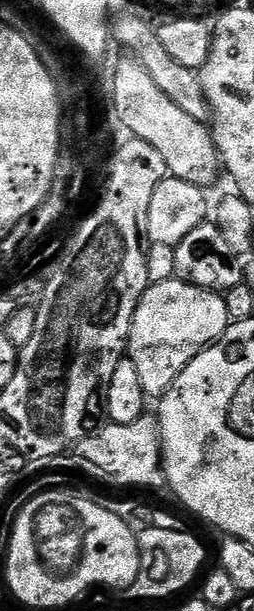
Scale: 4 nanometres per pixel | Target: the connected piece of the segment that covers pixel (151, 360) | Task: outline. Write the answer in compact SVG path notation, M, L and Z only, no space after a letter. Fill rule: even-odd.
M176 277L150 283L135 309L126 352L137 368L141 388L145 388L148 399L162 398L173 380L185 372L189 360L219 339L231 323L222 293L197 288Z

